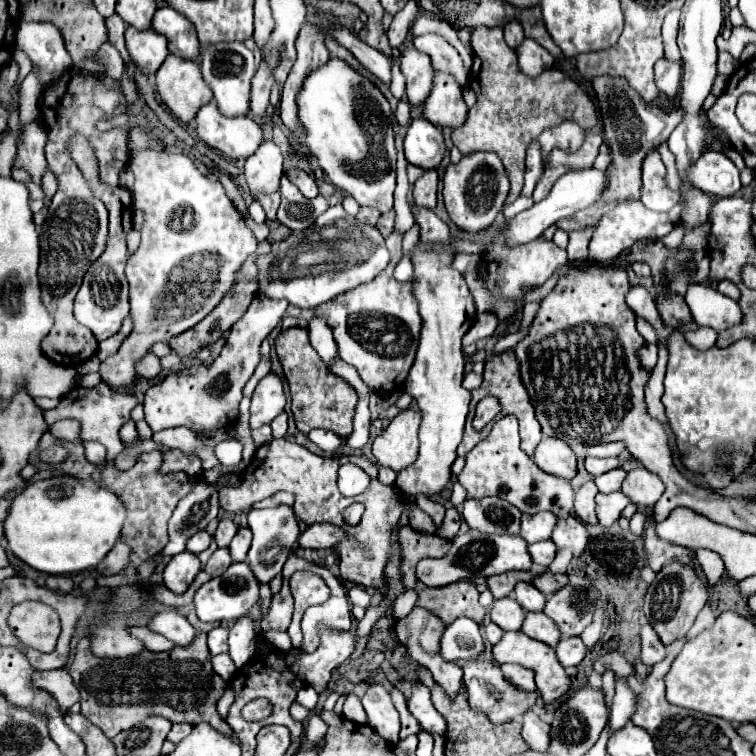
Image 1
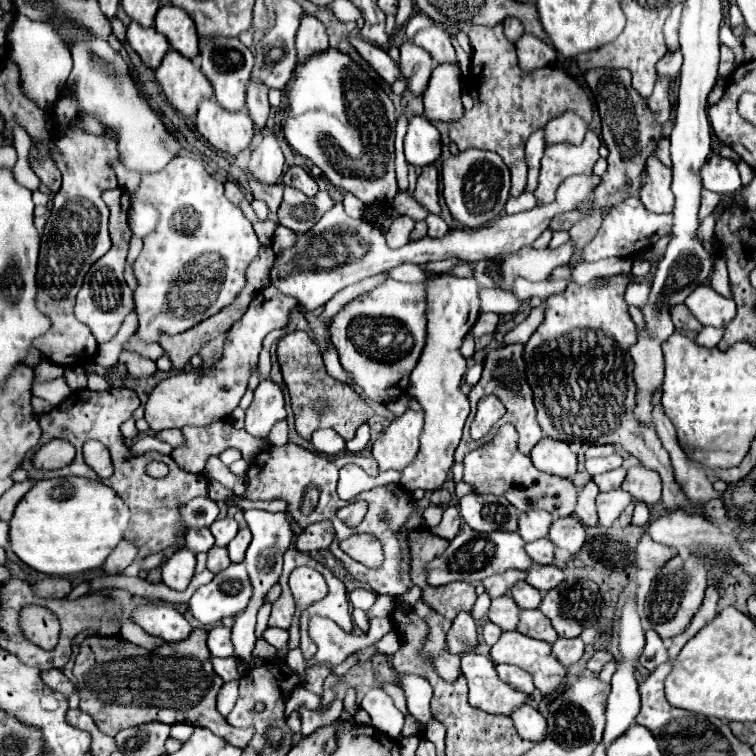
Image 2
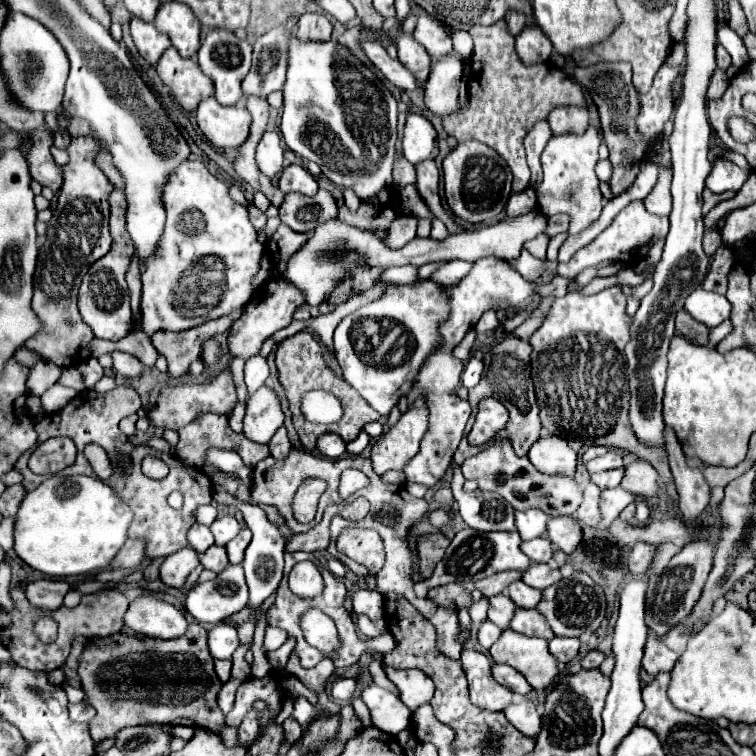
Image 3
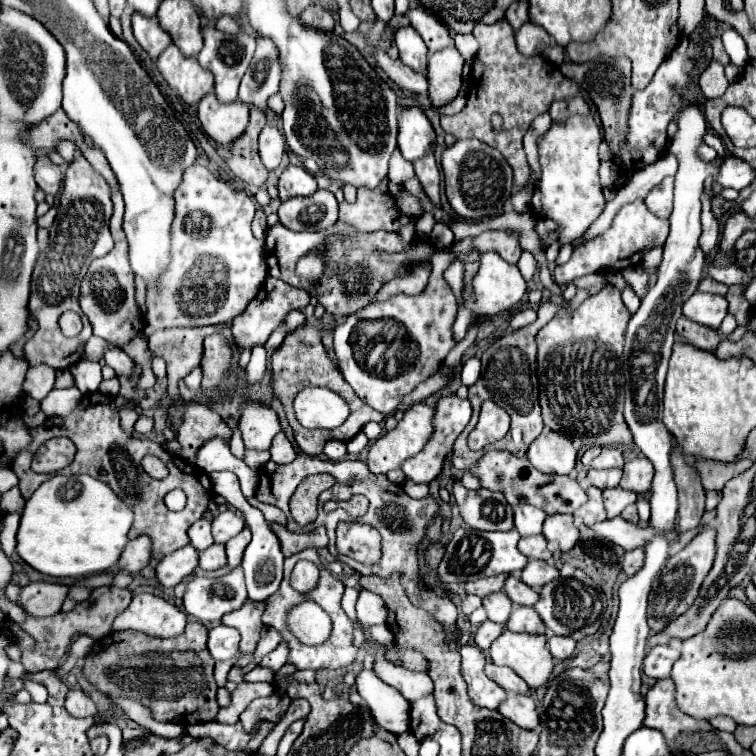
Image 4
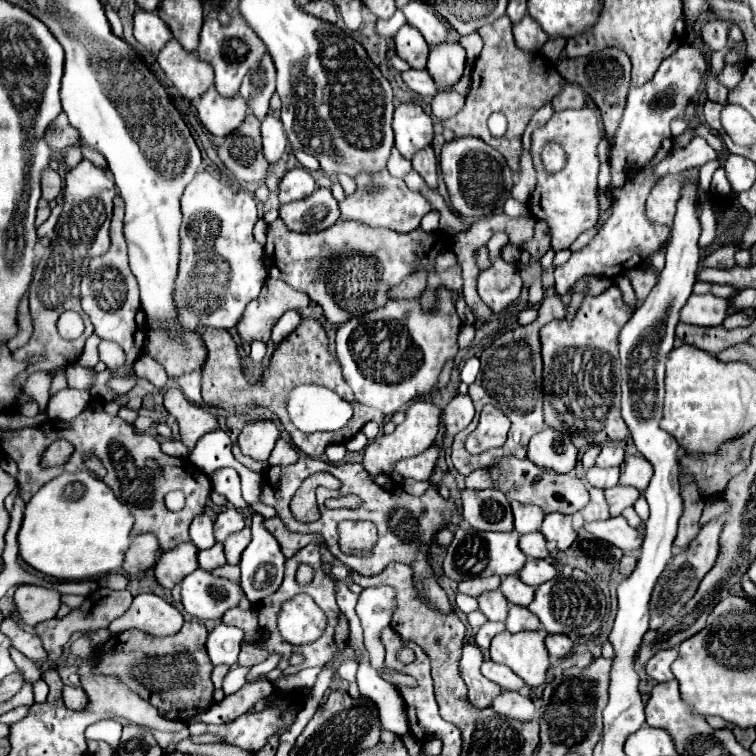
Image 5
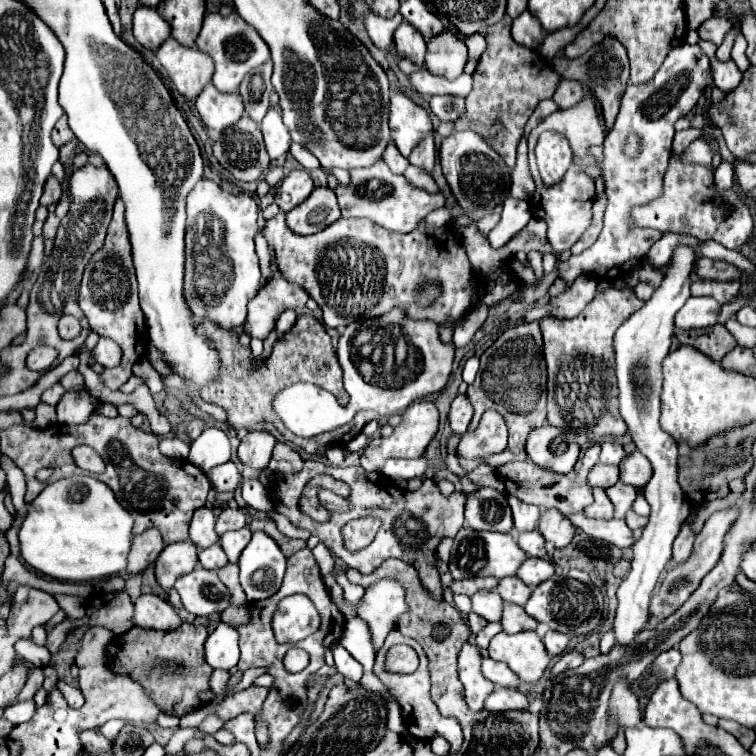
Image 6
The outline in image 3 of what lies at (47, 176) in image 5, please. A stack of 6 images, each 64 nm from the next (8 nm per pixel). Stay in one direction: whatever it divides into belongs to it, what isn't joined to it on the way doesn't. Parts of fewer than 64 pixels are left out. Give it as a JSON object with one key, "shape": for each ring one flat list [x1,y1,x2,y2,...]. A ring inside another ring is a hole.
{"shape":[[36,144,28,152,30,162,30,174,36,182,50,188,52,192,58,192,62,186,62,168,54,162,50,154,52,144]]}

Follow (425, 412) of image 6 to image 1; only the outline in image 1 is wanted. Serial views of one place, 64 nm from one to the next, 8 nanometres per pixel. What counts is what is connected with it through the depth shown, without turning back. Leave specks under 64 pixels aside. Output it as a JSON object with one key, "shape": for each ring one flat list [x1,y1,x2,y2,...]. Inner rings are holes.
{"shape":[[402,410,384,432,374,440,372,454,376,462,394,472,410,466,418,456,418,428,422,414,416,410]]}

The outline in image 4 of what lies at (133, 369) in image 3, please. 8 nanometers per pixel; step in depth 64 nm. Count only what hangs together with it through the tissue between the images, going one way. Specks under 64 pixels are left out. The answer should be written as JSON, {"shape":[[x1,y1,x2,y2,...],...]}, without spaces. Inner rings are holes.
{"shape":[[118,346,106,348,106,350,104,350,104,360,106,360,108,366,112,366,112,368,116,370,118,376,122,376,122,374,128,376,128,374,132,372,132,368,134,368,132,358,130,358,122,348,118,348]]}

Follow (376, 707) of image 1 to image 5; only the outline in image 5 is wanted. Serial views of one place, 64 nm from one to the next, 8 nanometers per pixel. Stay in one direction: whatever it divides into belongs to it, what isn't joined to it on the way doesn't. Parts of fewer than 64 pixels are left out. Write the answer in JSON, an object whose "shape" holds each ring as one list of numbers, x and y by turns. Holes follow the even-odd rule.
{"shape":[[350,638,348,646,354,650,354,654,358,656,358,662,360,662,360,670,356,676,360,694,376,702,384,730,404,736,408,732,408,718,406,718,406,708,404,708,404,700,402,700,400,692,396,692,396,688,392,684,388,684,386,680,382,680,378,676,378,672,364,658,364,652,366,652,364,648,353,646]]}

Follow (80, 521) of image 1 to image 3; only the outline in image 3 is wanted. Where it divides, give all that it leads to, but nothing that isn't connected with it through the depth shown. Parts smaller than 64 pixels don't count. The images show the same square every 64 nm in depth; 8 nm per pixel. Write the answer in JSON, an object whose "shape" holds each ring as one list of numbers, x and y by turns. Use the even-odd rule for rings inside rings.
{"shape":[[52,476,44,480,36,490,28,492,16,514,14,550,34,570,48,576,80,576,100,568,108,568,128,538,128,526,132,522,132,510,116,492,98,478,90,476]]}

